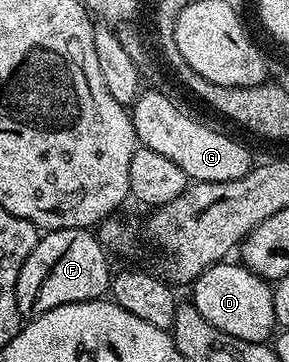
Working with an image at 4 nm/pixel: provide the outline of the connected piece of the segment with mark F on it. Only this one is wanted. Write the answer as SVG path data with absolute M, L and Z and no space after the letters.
M87 228L44 232L18 274L16 301L21 317L41 316L58 306L101 299L110 288L108 260L109 253Z

